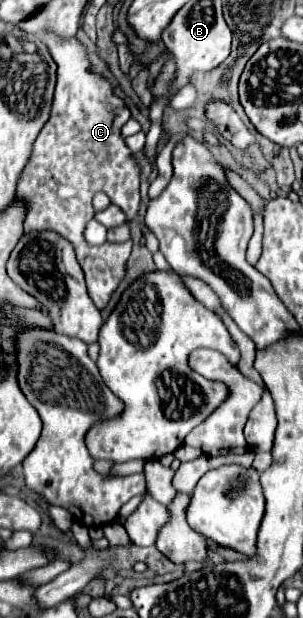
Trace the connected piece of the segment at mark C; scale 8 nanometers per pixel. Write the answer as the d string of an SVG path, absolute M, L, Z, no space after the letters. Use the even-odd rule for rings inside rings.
M45 34L43 42L57 62L55 100L51 116L33 142L31 158L17 182L17 196L29 204L25 232L51 228L75 246L77 260L85 272L89 296L101 310L125 276L131 240L123 244L105 242L103 246L89 246L83 240L83 230L95 214L91 198L99 190L103 190L129 220L137 216L139 168L121 136L121 126L131 118L131 114L125 102L113 94L111 84L103 76L89 72L87 52L77 38L63 40L53 34Z

